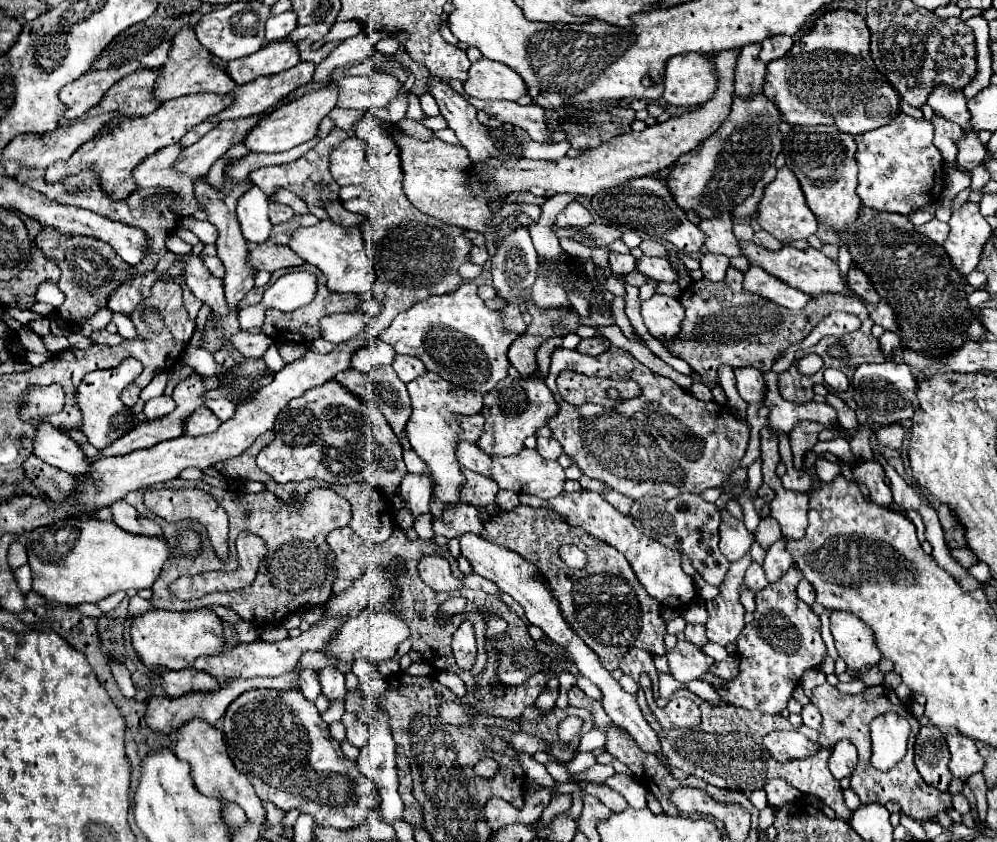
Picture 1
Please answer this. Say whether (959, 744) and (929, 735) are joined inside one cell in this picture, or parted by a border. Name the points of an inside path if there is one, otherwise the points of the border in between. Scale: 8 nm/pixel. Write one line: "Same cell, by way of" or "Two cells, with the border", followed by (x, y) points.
Two cells, with the border (946, 735), (946, 742), (950, 751), (950, 761), (948, 766), (953, 781)

